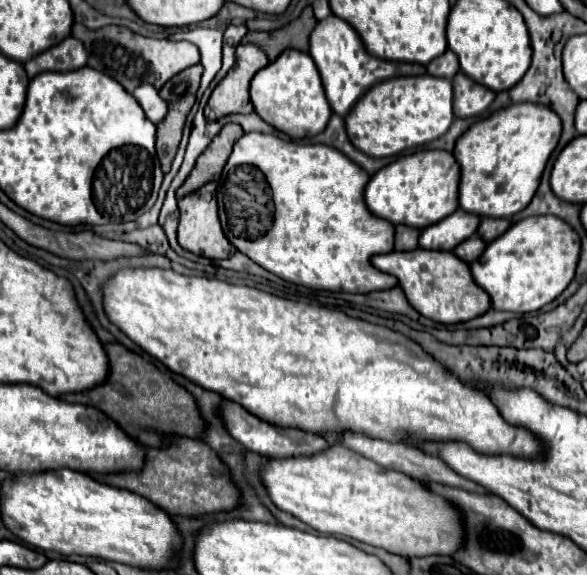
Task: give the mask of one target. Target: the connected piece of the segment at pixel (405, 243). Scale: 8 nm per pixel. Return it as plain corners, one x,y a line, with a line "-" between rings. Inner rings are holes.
396,225
396,251
412,251
418,247
420,231
414,227

